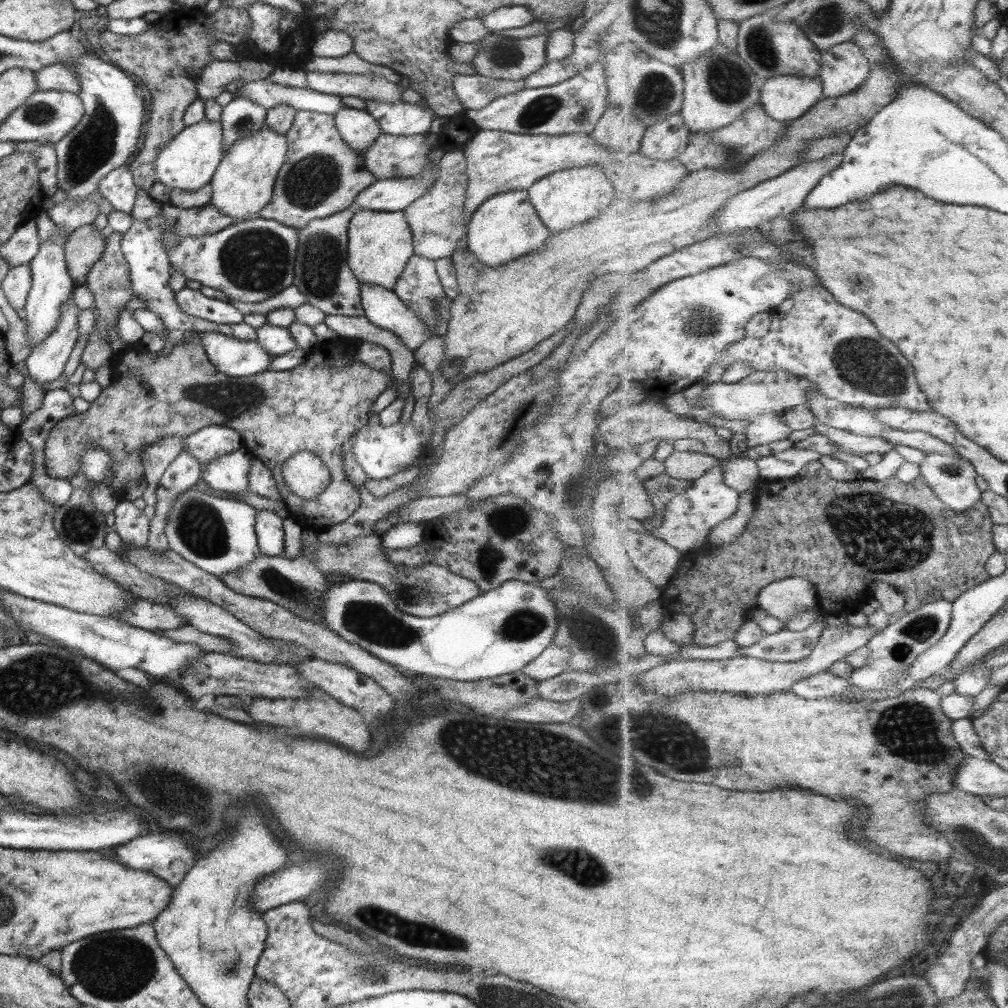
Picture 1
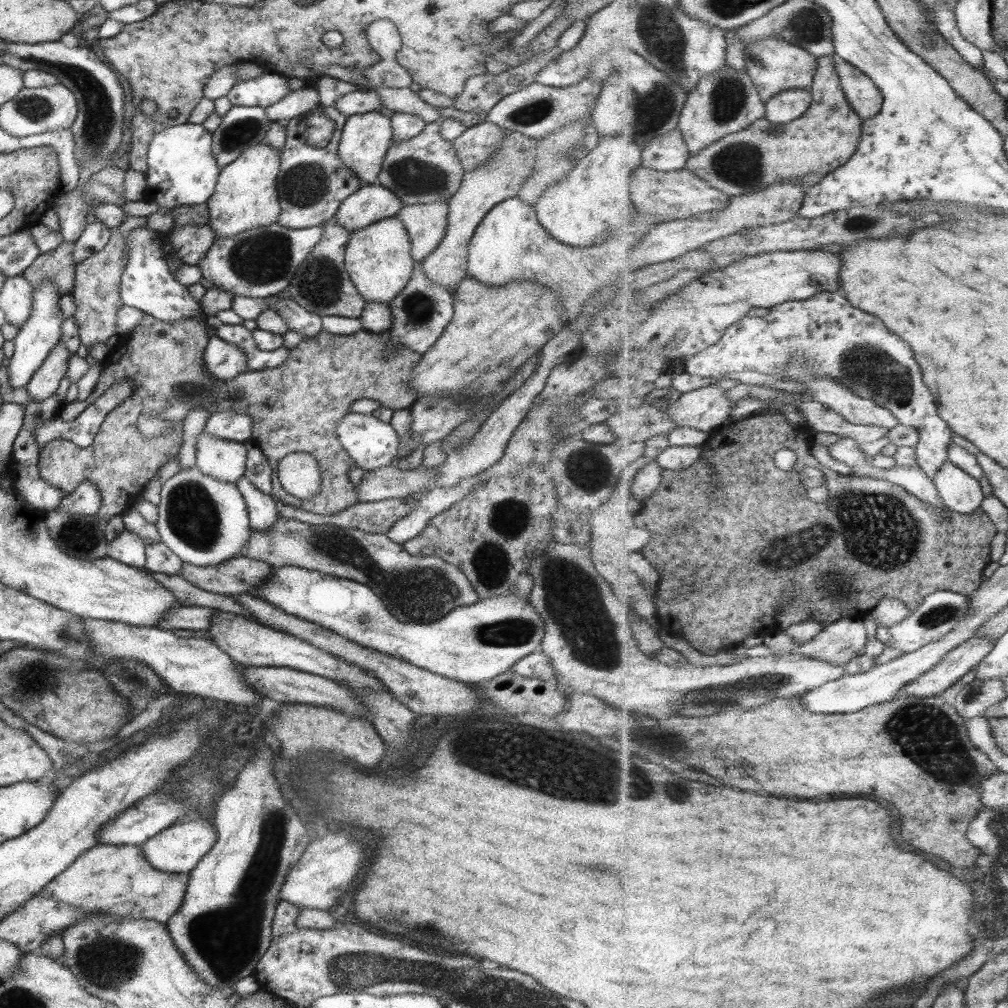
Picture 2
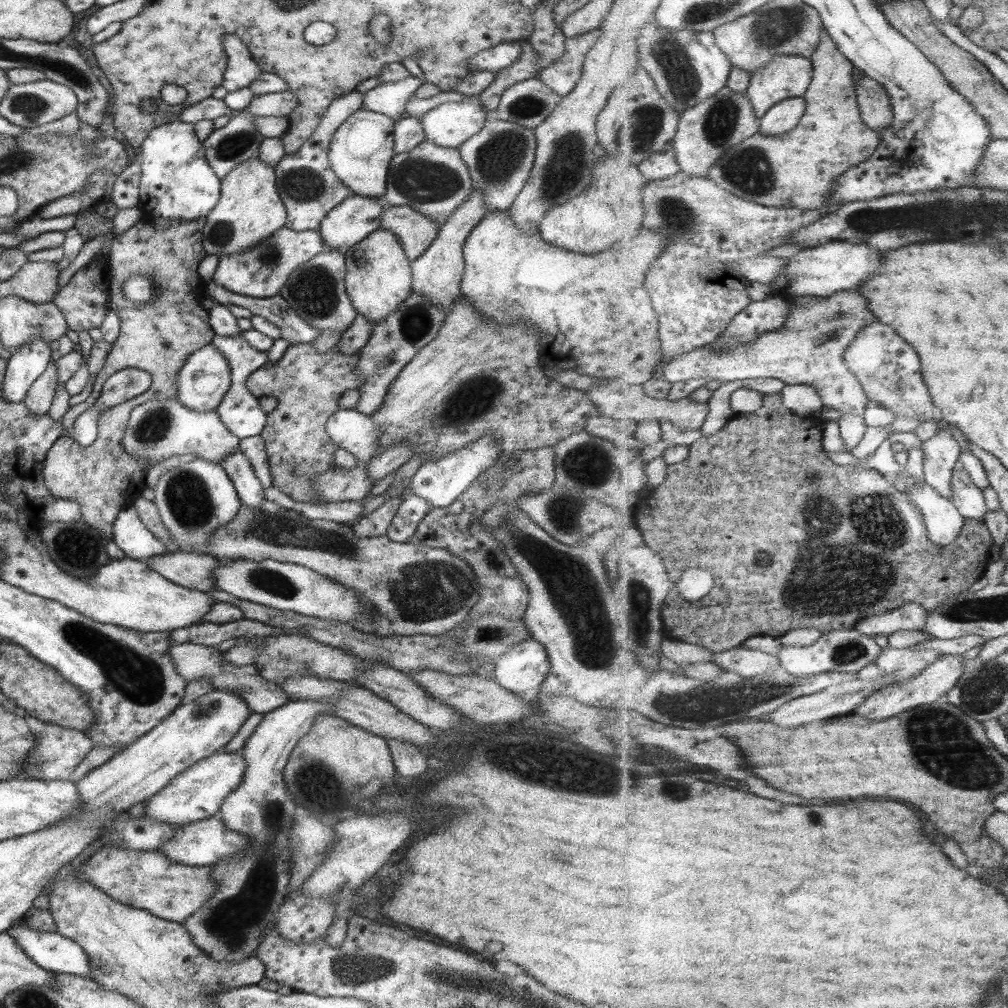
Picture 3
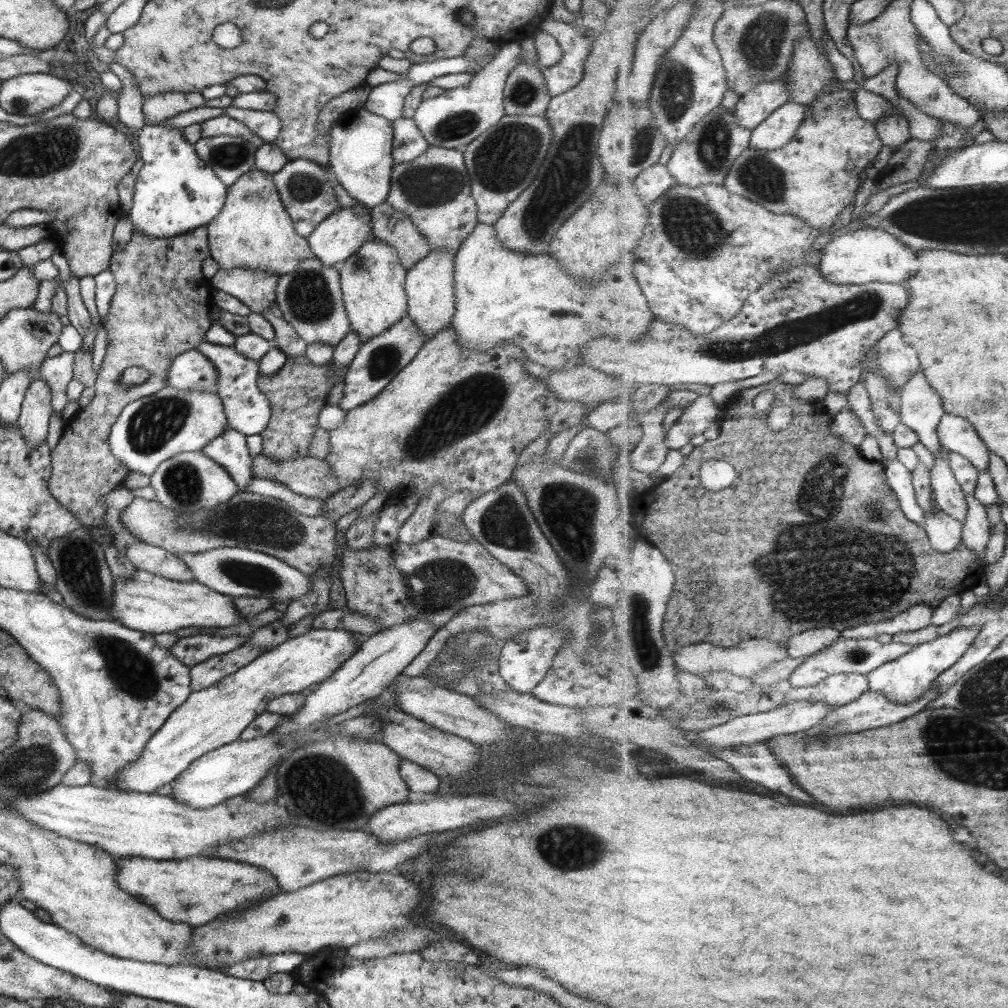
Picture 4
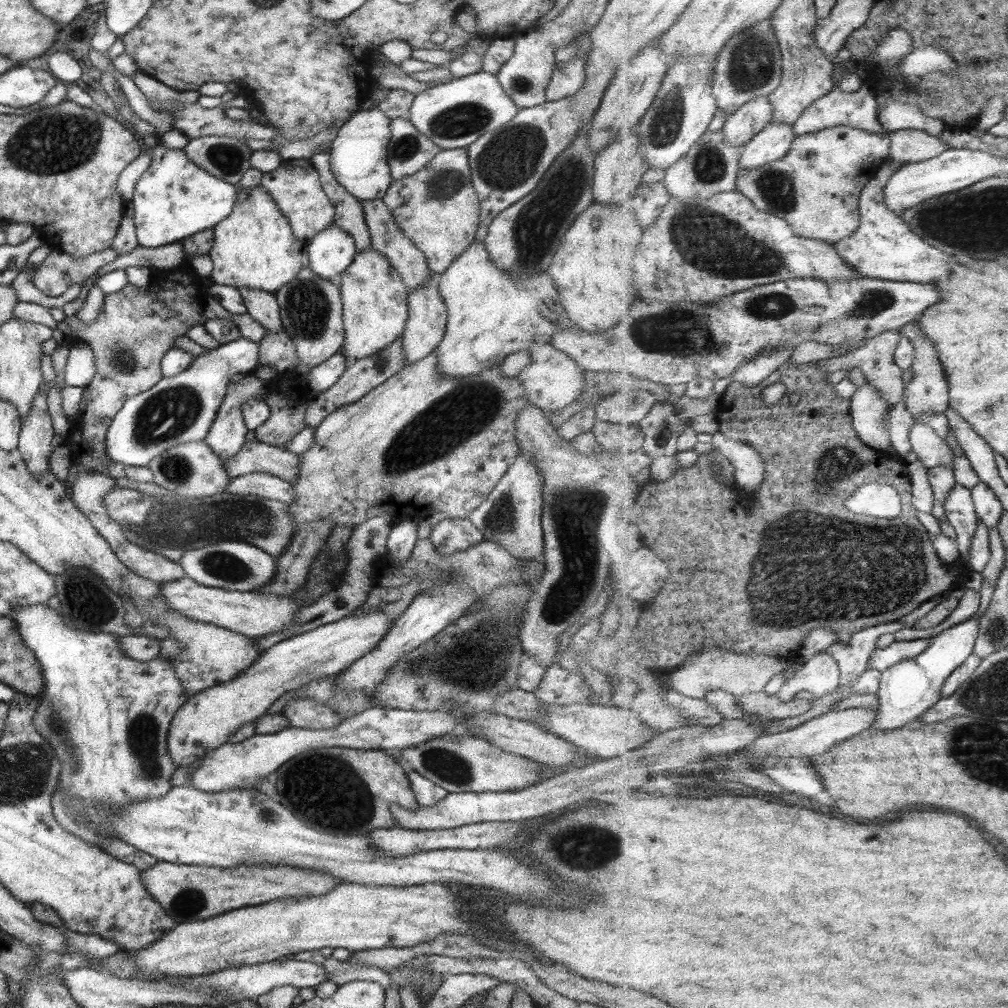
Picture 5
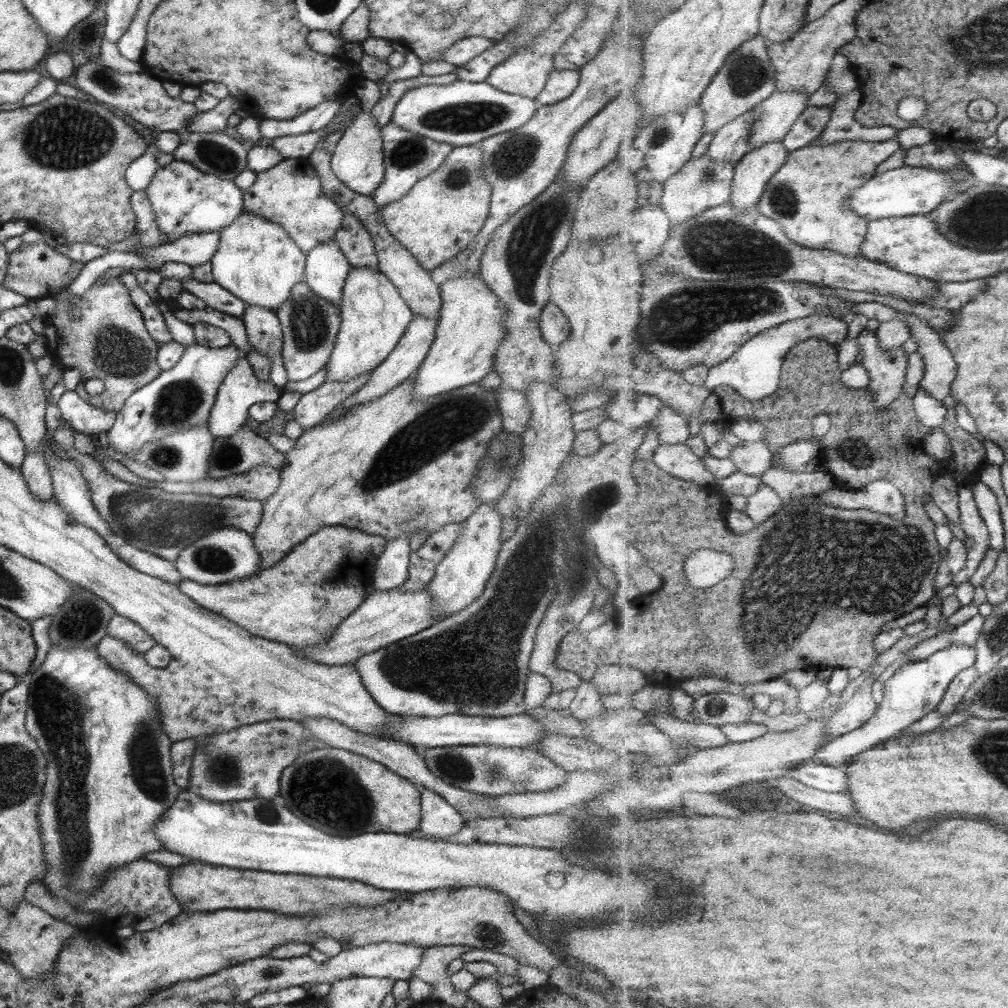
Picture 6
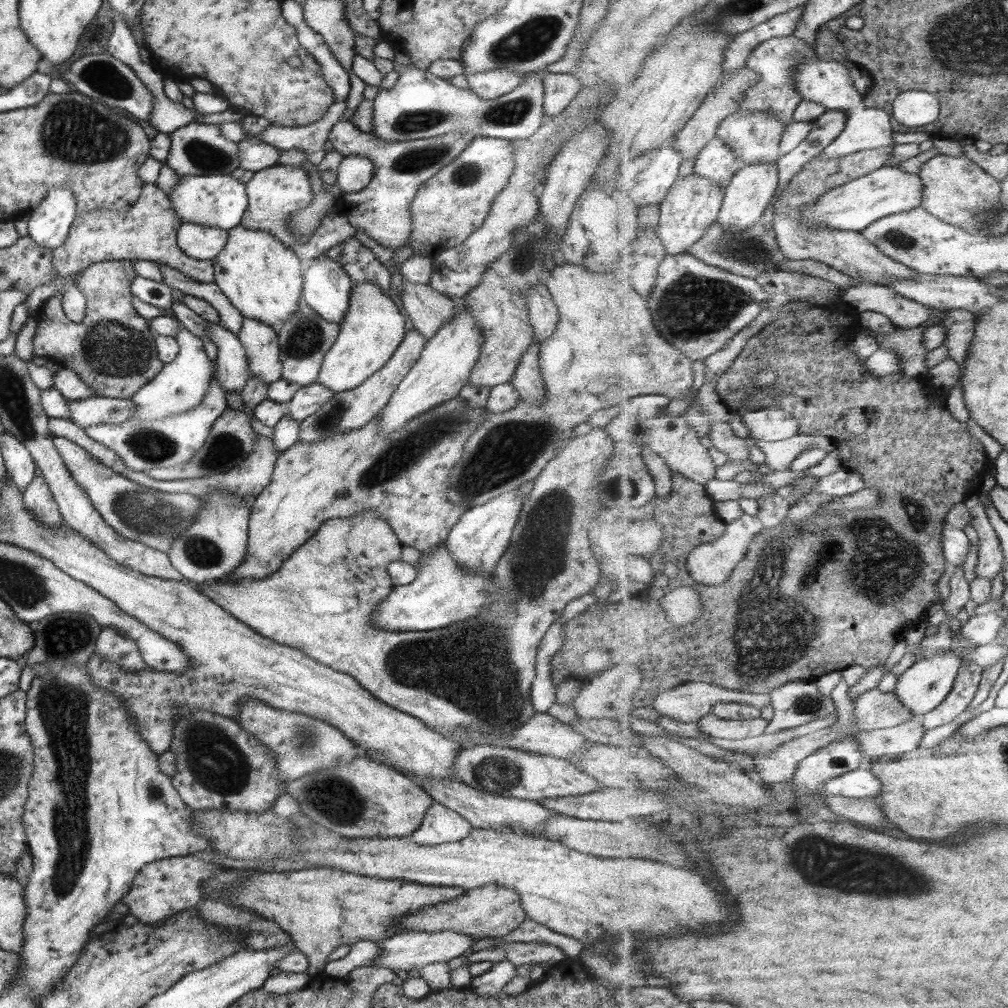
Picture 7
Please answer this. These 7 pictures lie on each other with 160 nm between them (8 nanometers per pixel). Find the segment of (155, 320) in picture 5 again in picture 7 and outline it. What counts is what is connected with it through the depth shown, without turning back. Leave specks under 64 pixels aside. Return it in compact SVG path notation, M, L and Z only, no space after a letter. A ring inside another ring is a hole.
M107 260L90 264L84 268L75 278L75 286L85 298L83 321L73 324L65 317L61 305L62 294L55 292L35 314L37 326L33 338L33 356L47 358L54 364L72 370L79 376L81 382L92 390L93 395L131 398L163 366L163 362L157 359L153 334L148 328L147 321L138 316L131 306L130 285L135 277L137 275L132 269L132 261L128 260Z

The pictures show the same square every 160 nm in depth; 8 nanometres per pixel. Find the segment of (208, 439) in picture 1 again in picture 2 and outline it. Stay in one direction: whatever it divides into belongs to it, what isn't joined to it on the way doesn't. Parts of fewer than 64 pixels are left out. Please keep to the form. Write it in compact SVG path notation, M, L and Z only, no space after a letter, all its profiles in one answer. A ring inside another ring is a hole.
M225 411L209 415L203 430L221 440L233 440L243 443L250 440L250 426L251 419L243 411L235 414Z

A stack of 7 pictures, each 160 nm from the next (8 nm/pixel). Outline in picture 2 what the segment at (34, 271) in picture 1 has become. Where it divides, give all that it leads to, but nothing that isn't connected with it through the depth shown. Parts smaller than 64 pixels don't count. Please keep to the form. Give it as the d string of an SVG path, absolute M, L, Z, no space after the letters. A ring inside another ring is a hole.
M41 281L39 288L32 290L31 316L25 320L25 324L18 328L15 338L12 340L14 346L13 355L8 365L8 383L12 388L24 387L36 368L43 362L51 348L59 342L63 321L61 310L59 310L59 292L51 281Z

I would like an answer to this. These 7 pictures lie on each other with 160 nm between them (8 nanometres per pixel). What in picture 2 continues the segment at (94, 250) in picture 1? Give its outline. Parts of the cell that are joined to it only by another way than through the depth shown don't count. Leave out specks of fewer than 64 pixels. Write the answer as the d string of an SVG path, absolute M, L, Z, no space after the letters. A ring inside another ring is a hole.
M61 241L53 250L40 253L22 272L32 290L39 288L41 281L51 281L59 296L71 293L75 279L76 264L72 259L74 242Z

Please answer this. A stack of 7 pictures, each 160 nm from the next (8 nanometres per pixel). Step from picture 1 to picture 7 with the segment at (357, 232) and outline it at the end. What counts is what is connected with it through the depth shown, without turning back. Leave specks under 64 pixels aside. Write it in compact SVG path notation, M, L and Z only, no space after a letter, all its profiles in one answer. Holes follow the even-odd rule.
M367 281L351 288L347 312L338 325L335 343L323 356L323 362L316 376L316 382L332 393L351 390L359 386L368 376L390 360L391 354L401 344L406 333L403 316L390 296L379 292L375 284Z

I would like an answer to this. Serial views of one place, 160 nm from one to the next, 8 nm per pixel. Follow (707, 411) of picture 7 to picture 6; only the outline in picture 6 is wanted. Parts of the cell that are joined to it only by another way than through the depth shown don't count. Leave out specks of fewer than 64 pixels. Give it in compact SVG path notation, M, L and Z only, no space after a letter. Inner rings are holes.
M815 315L800 320L793 320L753 336L743 347L735 352L731 359L710 368L706 384L712 392L721 385L734 389L737 394L750 401L758 401L771 396L779 390L782 366L785 356L799 343L809 339L819 339L837 345L845 341L849 322L828 315ZM669 406L663 407L657 419L652 422L652 426L658 433L658 439L655 444L685 443L691 436L687 418Z

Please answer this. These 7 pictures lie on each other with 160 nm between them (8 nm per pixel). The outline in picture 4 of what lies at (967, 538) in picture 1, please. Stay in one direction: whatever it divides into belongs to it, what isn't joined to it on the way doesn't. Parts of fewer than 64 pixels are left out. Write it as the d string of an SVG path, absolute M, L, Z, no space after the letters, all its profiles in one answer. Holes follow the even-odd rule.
M779 382L765 383L765 390L774 390L779 404L783 406L793 406L793 416L795 419L785 430L773 430L767 426L768 414L761 413L754 408L754 400L761 393L759 386L745 388L735 393L725 407L722 408L723 419L721 419L721 434L716 439L707 440L703 445L695 447L694 451L686 456L684 465L677 469L675 474L667 477L661 484L652 485L640 482L633 496L634 499L634 528L637 533L657 547L673 567L676 574L676 584L668 609L664 618L663 634L666 645L673 652L678 648L689 646L691 643L708 642L717 646L734 647L741 641L756 638L771 639L778 642L782 647L787 647L792 636L801 634L814 628L833 627L837 630L853 628L860 624L869 624L879 622L880 620L889 620L897 616L900 612L915 606L916 604L926 604L933 610L941 606L941 602L951 596L951 594L960 594L974 588L985 576L986 566L979 563L975 558L973 550L967 548L965 543L957 546L953 552L940 552L930 543L930 537L926 529L915 523L903 512L902 505L898 499L897 493L891 488L886 475L886 465L880 460L867 460L866 457L858 451L858 447L842 438L839 438L832 428L835 424L835 417L827 413L822 403L807 404L798 401L793 397L795 384L785 384ZM708 460L726 460L730 462L737 471L737 478L733 485L725 490L713 492L703 486L700 470L704 462ZM691 572L707 572L710 585L704 590L694 590ZM686 620L689 636L693 638L677 638L677 628L681 628L681 622Z

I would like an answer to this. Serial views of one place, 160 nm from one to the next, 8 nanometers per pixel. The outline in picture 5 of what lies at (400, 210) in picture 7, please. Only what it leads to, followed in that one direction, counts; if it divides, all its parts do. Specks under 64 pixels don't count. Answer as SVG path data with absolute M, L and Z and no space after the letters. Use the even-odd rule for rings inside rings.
M390 119L387 164L393 181L413 174L428 163L439 148L423 136L407 119Z

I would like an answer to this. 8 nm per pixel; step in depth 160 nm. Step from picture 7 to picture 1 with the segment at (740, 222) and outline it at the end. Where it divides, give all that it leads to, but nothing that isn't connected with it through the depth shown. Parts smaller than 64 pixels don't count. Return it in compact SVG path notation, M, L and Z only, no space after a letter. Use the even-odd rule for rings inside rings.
M775 76L763 84L760 104L778 121L794 121L811 110L824 96L820 78Z

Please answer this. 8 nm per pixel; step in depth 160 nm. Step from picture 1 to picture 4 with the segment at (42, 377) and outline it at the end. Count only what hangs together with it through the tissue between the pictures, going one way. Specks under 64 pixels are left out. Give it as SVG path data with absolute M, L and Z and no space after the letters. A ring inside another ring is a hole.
M41 378L31 381L26 388L16 422L30 447L36 448L39 443L45 442L49 418L53 413L50 402L49 385Z

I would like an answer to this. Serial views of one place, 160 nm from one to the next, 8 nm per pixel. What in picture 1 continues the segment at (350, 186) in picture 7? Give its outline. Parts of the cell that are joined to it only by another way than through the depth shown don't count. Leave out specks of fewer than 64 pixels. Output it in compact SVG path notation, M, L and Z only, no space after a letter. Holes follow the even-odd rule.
M343 106L332 114L334 127L352 151L364 154L381 133L372 116L363 109Z

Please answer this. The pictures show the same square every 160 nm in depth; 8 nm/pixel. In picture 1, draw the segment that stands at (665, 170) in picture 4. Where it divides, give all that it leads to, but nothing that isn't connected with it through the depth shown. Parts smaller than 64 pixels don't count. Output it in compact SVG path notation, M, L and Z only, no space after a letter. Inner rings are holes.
M681 112L675 113L666 121L646 129L640 152L653 160L675 160L686 151L691 135L684 116Z

